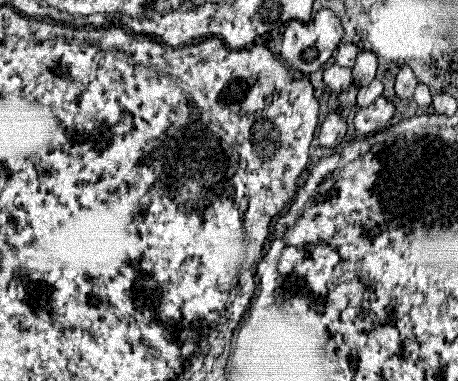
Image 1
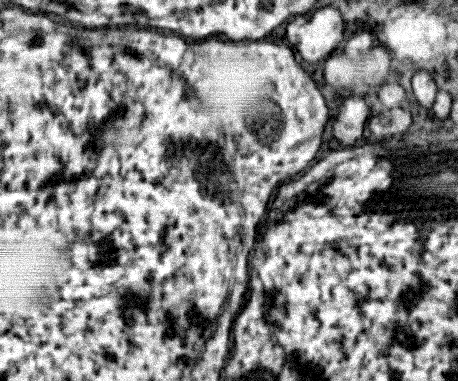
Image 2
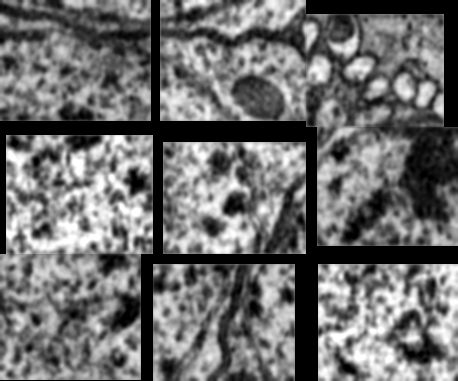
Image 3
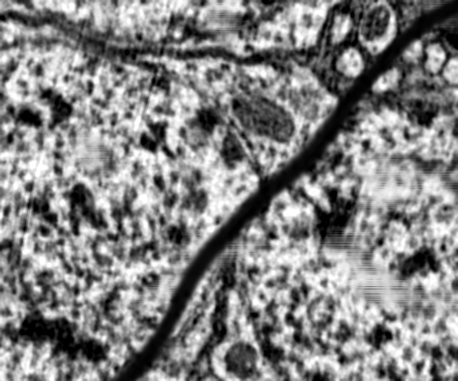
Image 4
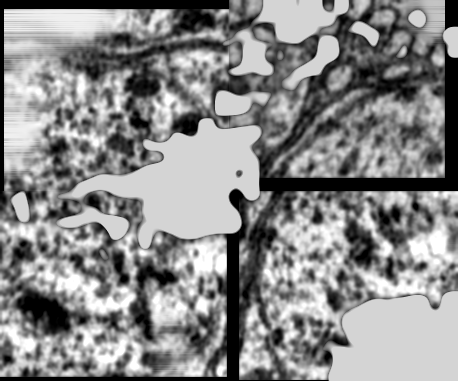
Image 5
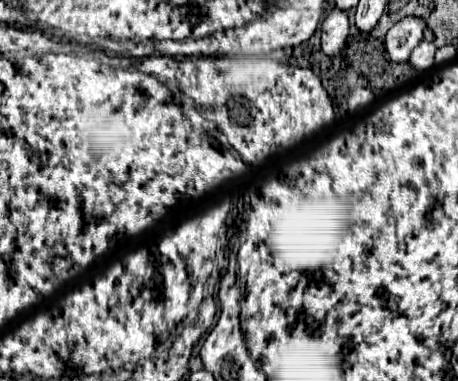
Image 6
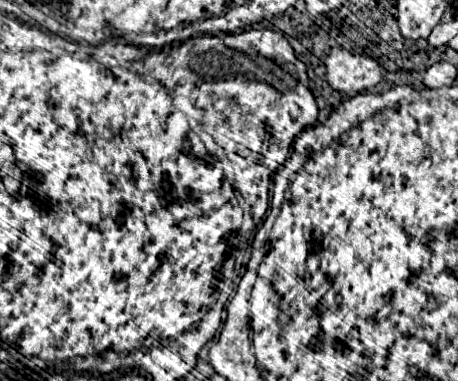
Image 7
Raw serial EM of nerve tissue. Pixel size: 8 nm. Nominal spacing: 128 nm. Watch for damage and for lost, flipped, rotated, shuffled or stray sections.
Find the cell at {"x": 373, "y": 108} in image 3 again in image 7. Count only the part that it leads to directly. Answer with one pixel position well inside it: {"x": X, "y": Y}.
{"x": 441, "y": 75}

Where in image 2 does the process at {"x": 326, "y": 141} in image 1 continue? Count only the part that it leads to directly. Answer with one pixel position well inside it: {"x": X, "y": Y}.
{"x": 350, "y": 126}

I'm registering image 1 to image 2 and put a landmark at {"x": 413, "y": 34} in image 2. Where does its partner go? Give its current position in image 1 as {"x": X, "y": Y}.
{"x": 402, "y": 27}

